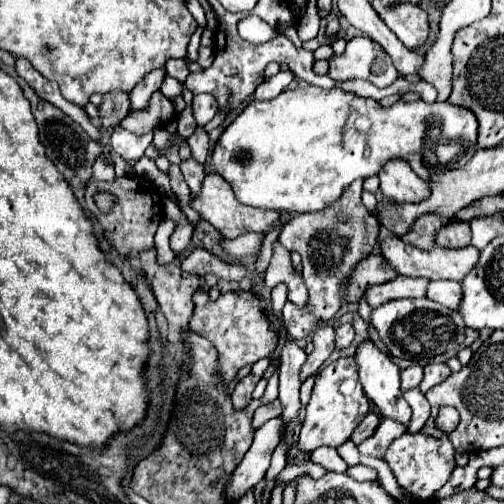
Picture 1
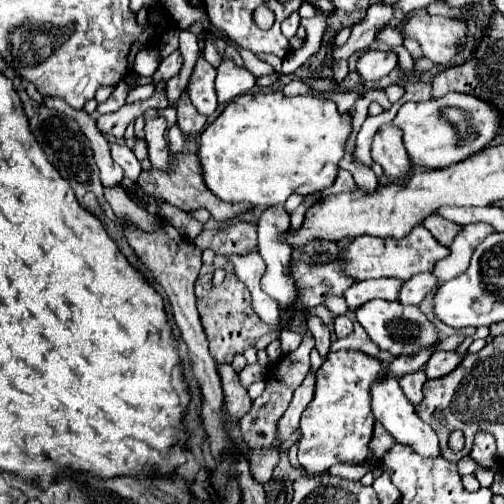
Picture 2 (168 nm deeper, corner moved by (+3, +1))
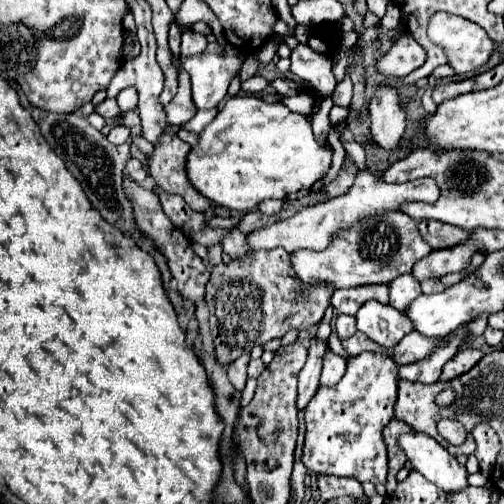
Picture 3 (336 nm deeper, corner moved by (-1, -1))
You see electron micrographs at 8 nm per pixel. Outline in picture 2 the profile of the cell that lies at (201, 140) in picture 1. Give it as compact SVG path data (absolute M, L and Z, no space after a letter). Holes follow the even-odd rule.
M182 91L180 99L176 101L174 107L176 107L176 111L178 111L178 127L182 129L182 133L184 133L184 135L190 135L190 137L196 137L196 135L204 129L206 117L200 115L200 113L194 109L194 105L192 105L192 101L190 101L190 97L188 97L186 91Z

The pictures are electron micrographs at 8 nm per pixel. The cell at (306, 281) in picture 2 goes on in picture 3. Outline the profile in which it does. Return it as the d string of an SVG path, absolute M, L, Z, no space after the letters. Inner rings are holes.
M284 249L254 251L248 259L216 265L206 283L206 305L210 309L210 329L218 363L226 367L256 345L280 339L292 329L302 331L320 323L330 305L332 289L332 283L300 283L290 253Z

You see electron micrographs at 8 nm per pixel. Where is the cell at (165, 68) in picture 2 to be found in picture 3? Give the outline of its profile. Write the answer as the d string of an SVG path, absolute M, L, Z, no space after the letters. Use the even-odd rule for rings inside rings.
M186 31L182 33L182 47L180 47L180 57L188 57L188 55L198 55L200 51L206 49L206 39L194 31Z

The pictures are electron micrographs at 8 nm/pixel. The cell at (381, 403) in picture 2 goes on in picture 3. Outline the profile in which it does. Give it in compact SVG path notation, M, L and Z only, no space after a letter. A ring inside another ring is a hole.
M410 431L398 437L400 449L406 453L408 461L420 471L428 481L436 483L444 491L456 491L466 487L466 467L462 467L454 455L450 455L440 443L436 443L428 433Z

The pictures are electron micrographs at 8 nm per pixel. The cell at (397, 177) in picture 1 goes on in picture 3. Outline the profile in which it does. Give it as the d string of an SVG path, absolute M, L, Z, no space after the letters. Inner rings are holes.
M382 85L372 101L370 101L370 133L372 139L378 143L378 147L386 151L394 151L400 147L404 129L406 129L406 117L400 107L398 91L392 85Z

